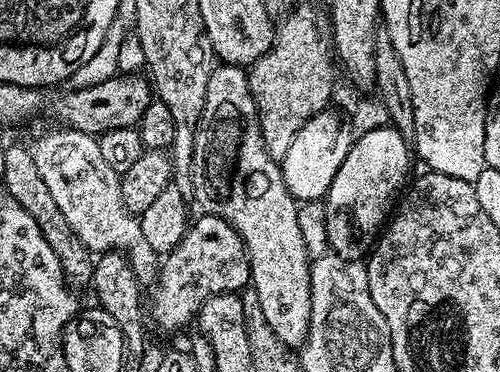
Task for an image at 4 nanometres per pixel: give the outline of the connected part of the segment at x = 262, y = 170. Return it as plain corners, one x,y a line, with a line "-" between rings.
220,63
209,78
209,90
205,94
205,110
197,122
193,138
193,178
194,203
200,204
208,216
225,218
235,227
242,238
251,267
251,284
257,299
261,302
261,311
265,313
265,322
292,350
303,347
309,334
311,317
311,261
308,256
305,239
298,226
297,214
300,205
286,188
282,176
280,161
269,154
263,141
263,128
259,125
259,111
253,94
249,90
247,72
238,64

